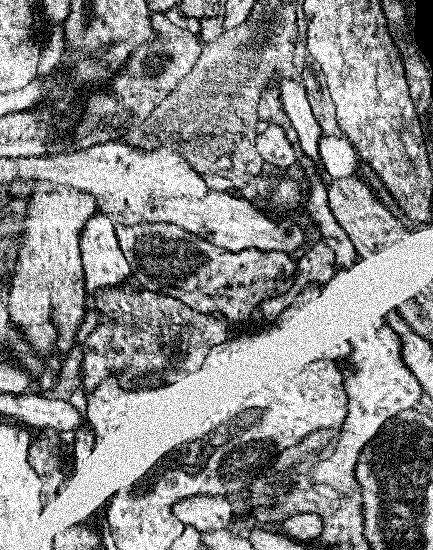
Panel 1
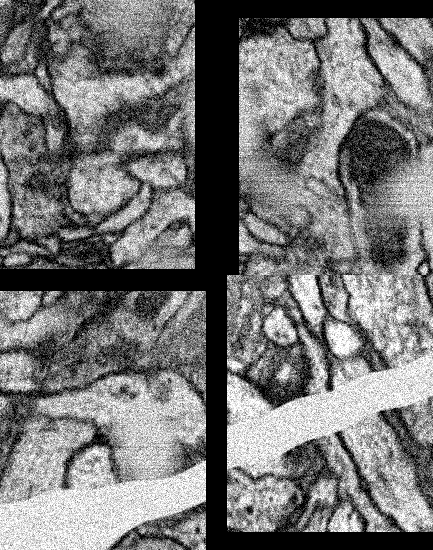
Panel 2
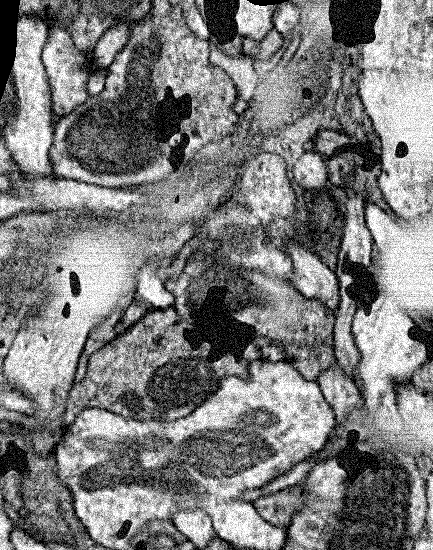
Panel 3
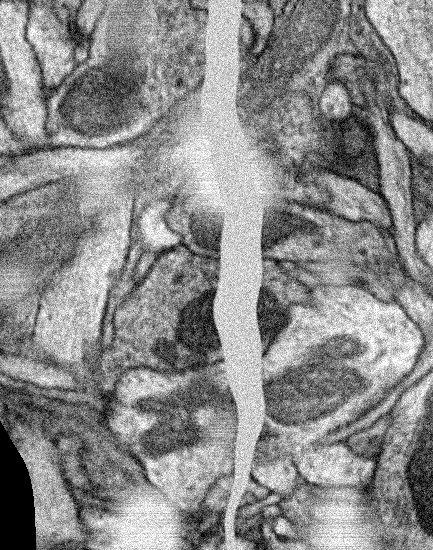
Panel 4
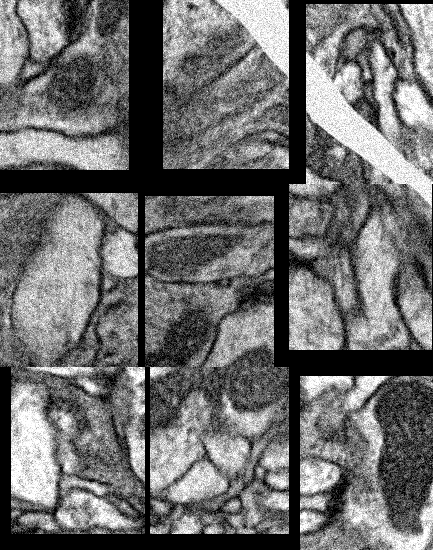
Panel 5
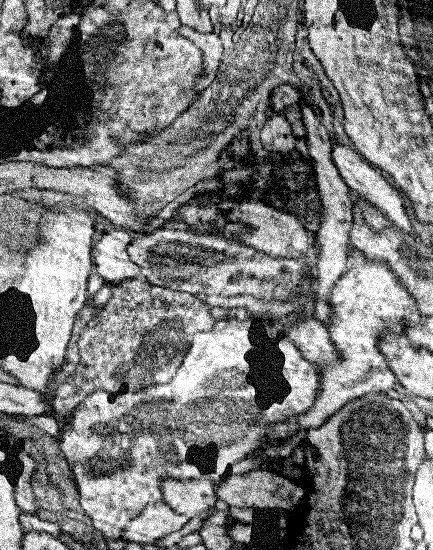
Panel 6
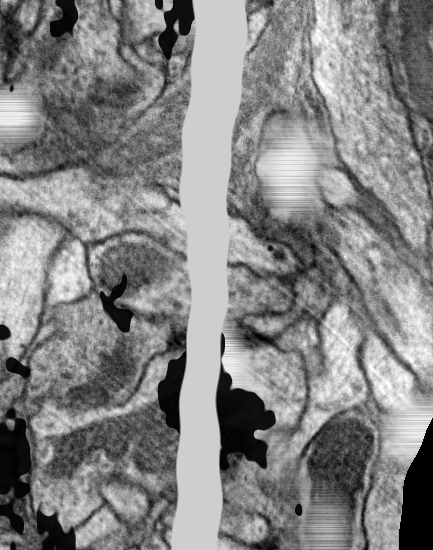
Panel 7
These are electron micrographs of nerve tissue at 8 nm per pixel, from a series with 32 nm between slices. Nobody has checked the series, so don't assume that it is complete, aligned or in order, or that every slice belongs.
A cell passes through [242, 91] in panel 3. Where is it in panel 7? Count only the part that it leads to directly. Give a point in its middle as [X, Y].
[126, 100]

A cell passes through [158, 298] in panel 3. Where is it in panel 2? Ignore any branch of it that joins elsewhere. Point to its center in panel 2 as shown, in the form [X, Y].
[89, 478]

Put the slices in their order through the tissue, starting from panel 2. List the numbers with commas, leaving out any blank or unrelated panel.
2, 1, 7, 5, 6, 4, 3

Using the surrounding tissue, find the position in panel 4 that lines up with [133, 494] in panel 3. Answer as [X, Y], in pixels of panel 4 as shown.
[196, 455]

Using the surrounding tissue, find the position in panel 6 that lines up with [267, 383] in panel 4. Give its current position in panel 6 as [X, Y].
[178, 408]

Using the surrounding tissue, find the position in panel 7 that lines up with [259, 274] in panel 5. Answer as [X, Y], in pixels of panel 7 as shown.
[232, 318]

